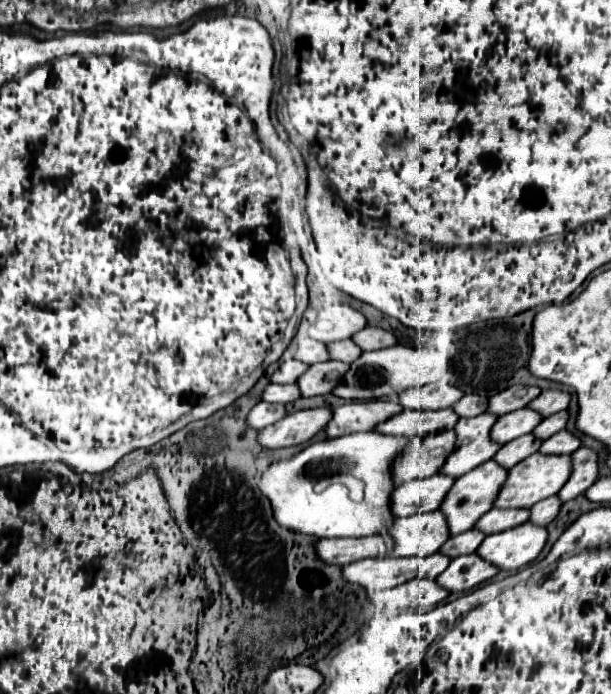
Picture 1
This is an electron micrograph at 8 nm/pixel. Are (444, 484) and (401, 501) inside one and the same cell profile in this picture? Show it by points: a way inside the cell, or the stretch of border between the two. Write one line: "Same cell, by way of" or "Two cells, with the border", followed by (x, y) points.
Same cell, by way of (415, 491)

